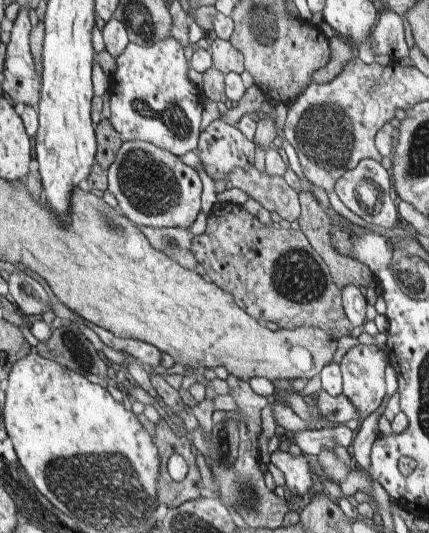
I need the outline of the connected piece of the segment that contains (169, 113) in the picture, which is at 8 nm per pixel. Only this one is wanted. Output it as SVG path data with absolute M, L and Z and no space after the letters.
M165 37L147 47L129 43L115 60L117 69L110 75L108 87L109 123L122 141L149 142L177 157L196 152L203 107L199 89L191 85L187 77L189 63L181 42L173 37Z

